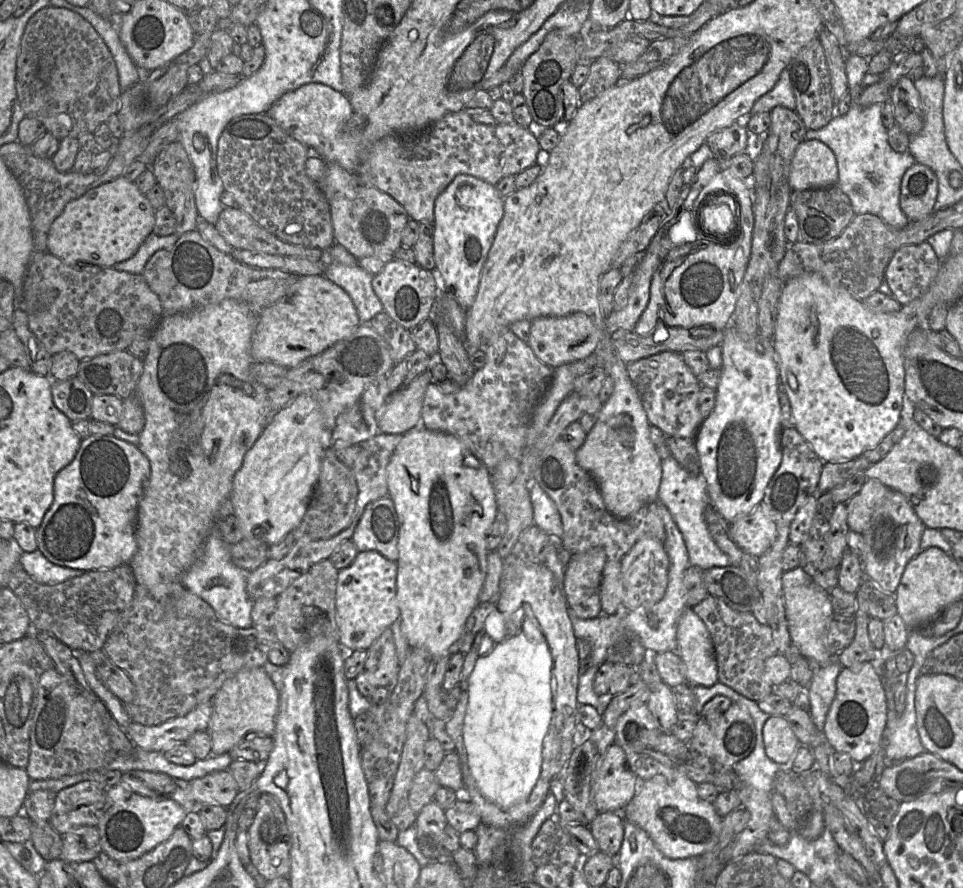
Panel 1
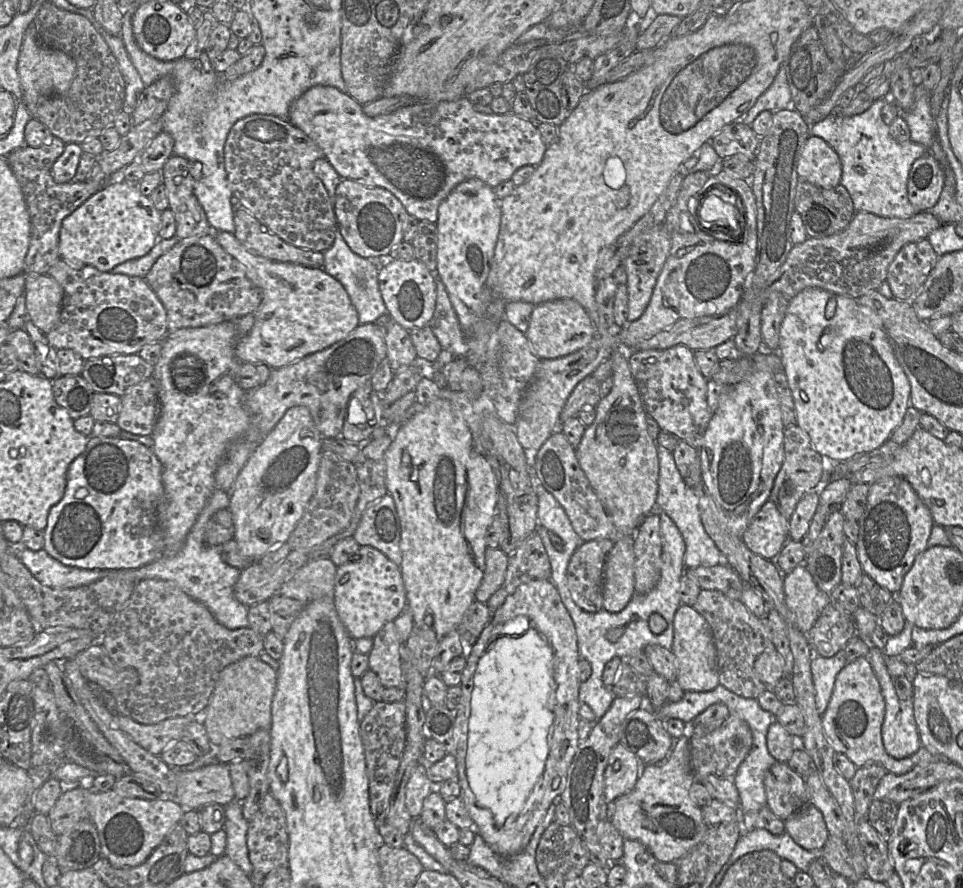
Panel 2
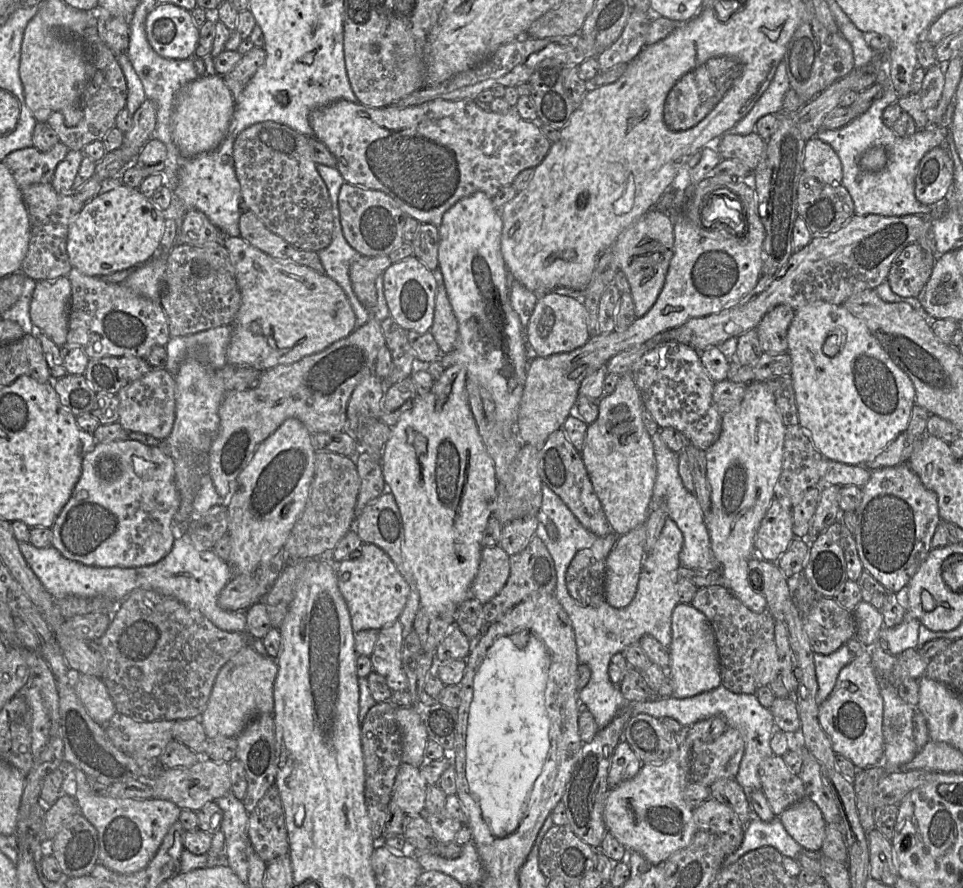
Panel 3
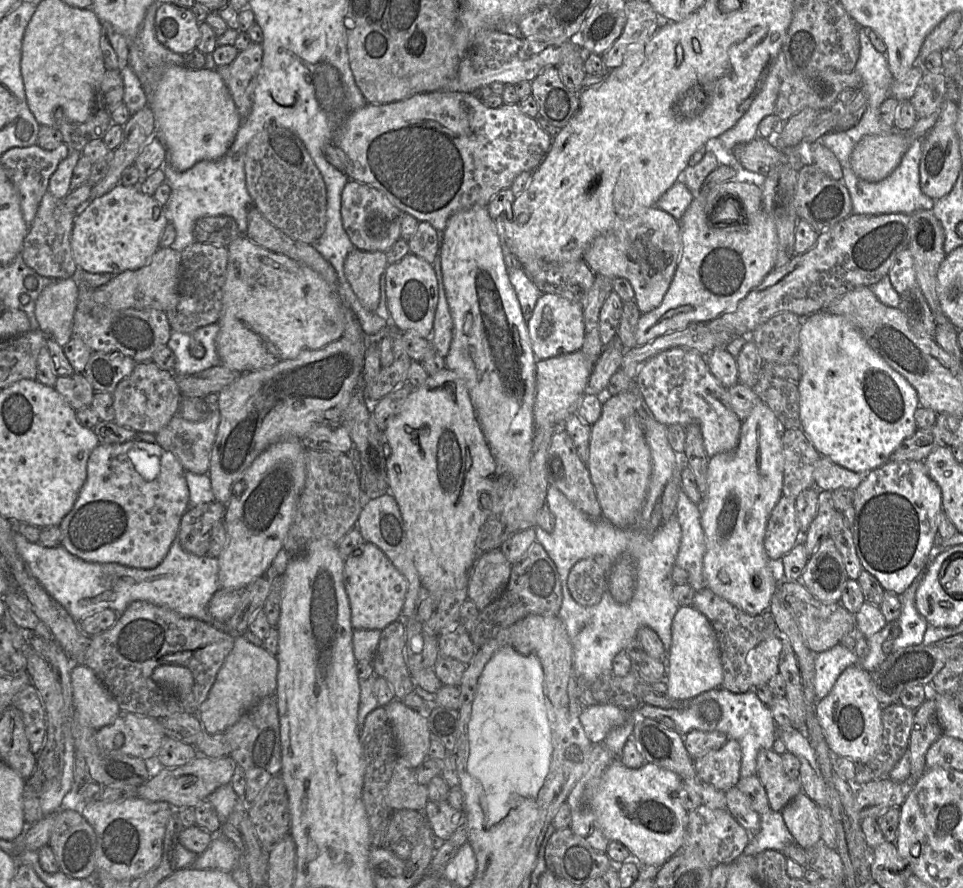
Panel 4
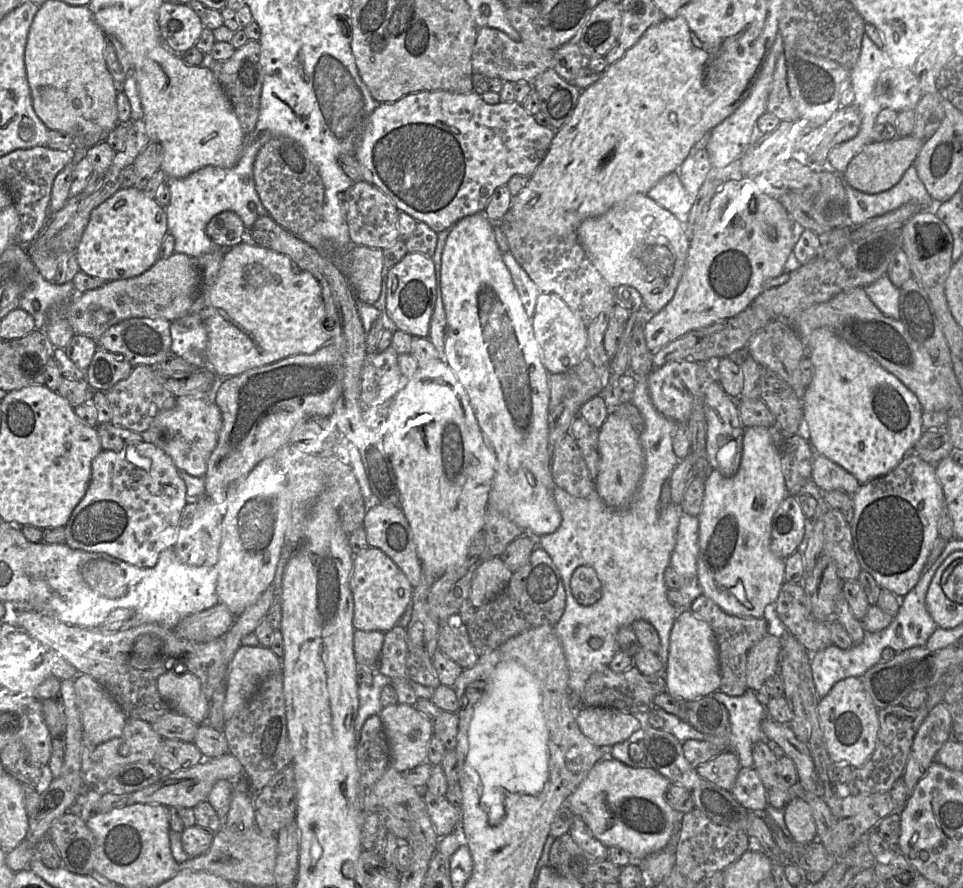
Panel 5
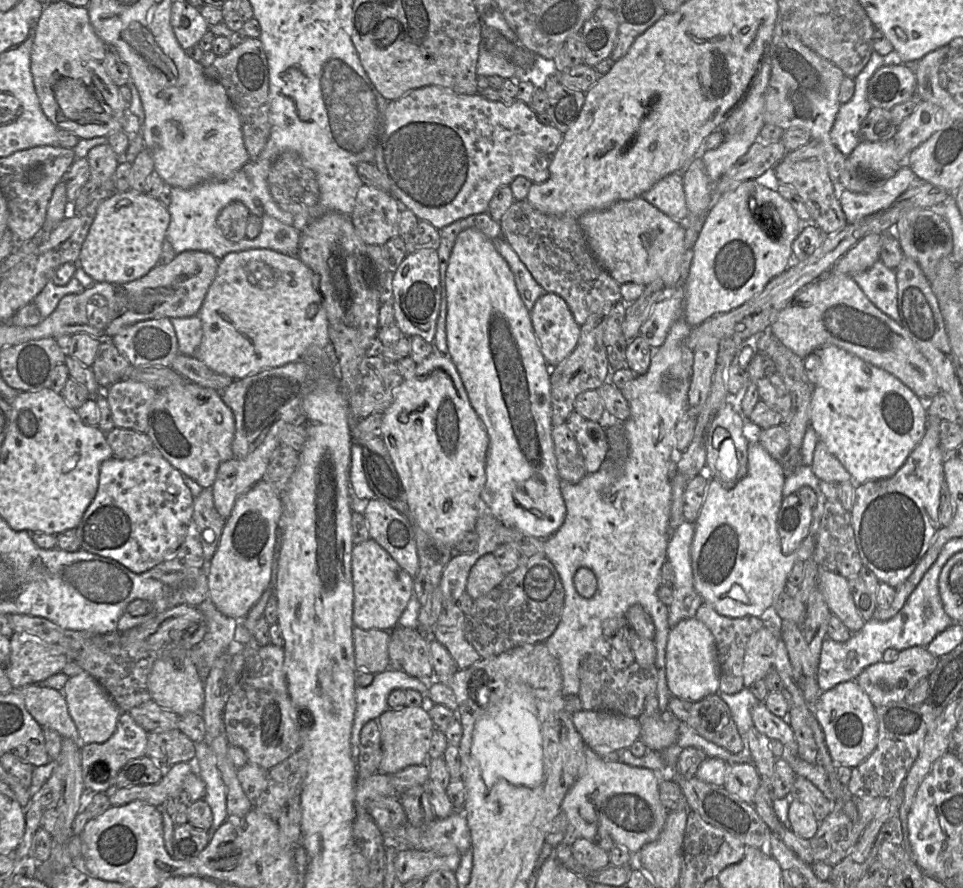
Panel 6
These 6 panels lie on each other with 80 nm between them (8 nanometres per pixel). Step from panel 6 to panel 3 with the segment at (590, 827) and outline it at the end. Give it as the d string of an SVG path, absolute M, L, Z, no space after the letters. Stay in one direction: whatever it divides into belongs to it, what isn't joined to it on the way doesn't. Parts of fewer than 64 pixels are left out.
M685 732L676 735L678 736L678 749L675 753L661 764L642 764L641 769L633 778L609 789L605 801L604 822L606 829L627 850L638 852L654 865L658 865L676 851L688 846L696 832L693 809L687 806L682 797L683 789L690 781L691 746L685 740Z

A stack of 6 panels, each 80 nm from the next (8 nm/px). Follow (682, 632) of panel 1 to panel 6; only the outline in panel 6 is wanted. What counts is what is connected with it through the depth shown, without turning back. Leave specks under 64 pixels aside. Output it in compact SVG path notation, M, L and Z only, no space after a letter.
M696 617L683 619L670 630L666 647L666 678L672 696L686 701L699 701L720 692L720 663L715 639L709 628Z

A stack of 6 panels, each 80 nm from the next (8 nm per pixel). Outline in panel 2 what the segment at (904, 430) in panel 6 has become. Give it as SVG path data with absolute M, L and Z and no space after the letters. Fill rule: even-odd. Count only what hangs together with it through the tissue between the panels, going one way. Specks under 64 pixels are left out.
M807 288L797 294L789 301L780 328L777 353L793 396L796 424L809 435L813 447L822 457L831 459L831 462L846 462L874 451L886 443L902 424L910 406L910 382L893 353L880 318L859 305L857 299L821 288ZM831 298L835 298L836 312L828 319L825 311ZM826 327L832 328L830 334L834 338L827 348L820 351L818 343Z

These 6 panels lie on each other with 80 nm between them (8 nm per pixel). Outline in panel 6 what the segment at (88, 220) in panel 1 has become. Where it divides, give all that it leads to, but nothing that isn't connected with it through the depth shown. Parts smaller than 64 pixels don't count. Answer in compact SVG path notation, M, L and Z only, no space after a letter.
M133 190L113 193L97 209L78 266L95 283L125 284L140 279L158 265L169 223L168 209L158 199Z

